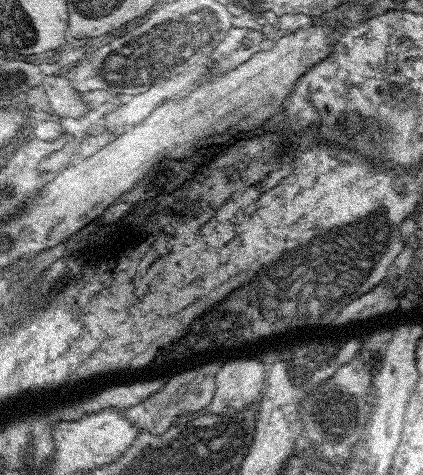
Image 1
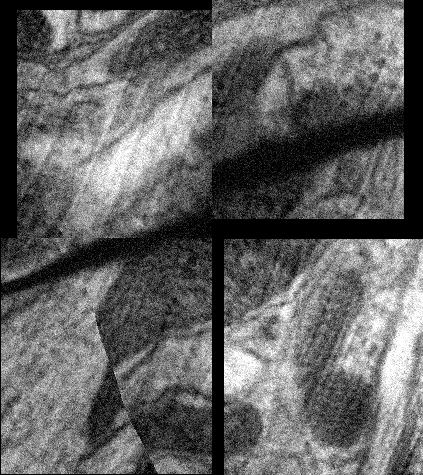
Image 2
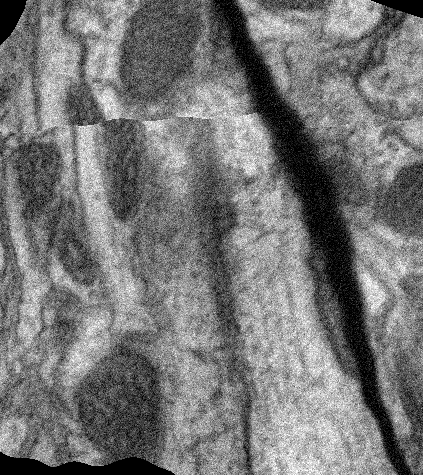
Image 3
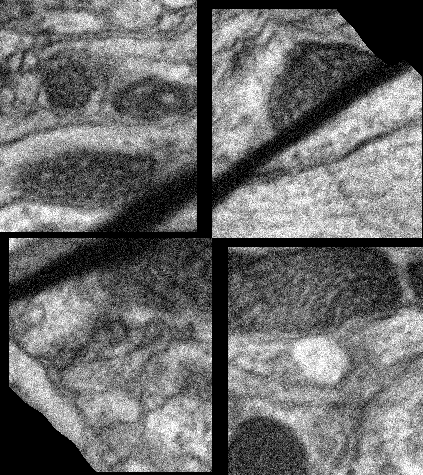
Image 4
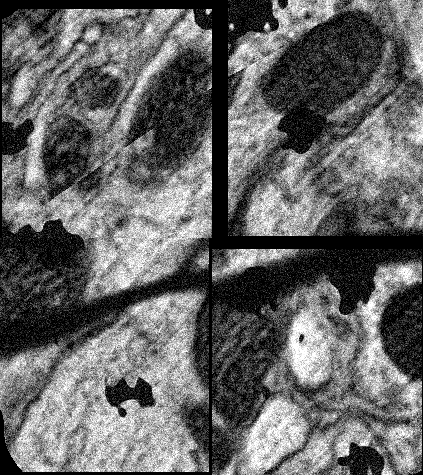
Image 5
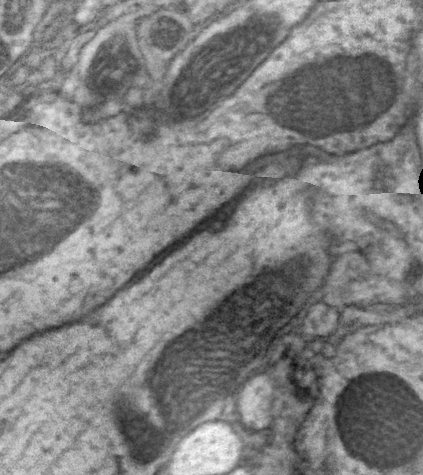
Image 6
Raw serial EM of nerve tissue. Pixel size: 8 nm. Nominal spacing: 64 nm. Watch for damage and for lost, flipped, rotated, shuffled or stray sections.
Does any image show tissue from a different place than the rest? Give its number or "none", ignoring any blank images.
none

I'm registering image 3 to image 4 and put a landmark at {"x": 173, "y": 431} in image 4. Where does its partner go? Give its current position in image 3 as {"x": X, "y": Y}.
{"x": 377, "y": 132}

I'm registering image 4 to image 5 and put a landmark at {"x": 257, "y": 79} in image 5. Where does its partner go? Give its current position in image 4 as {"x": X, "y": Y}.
{"x": 50, "y": 221}

